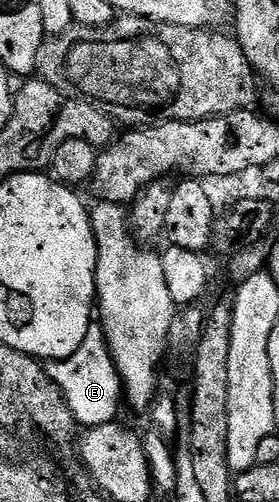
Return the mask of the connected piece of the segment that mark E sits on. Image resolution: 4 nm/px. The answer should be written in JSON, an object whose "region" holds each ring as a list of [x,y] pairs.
{"region":[[[91,327],[89,334],[85,334],[85,342],[81,342],[81,346],[77,346],[77,350],[69,354],[69,358],[52,360],[46,365],[46,369],[48,376],[61,390],[69,410],[75,415],[76,425],[89,429],[116,423],[119,400],[121,404],[125,393],[102,327]]]}

